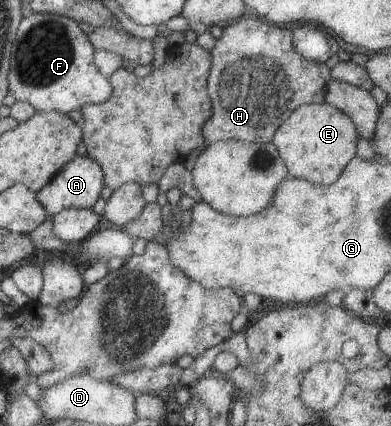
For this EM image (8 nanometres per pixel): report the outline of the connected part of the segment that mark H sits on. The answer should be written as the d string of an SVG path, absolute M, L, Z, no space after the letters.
M253 16L222 28L222 35L209 50L211 64L206 80L210 98L210 115L200 131L207 142L240 140L254 143L269 143L276 128L300 104L323 103L326 82L331 79L325 63L304 59L292 45L291 26L278 26L259 22Z

